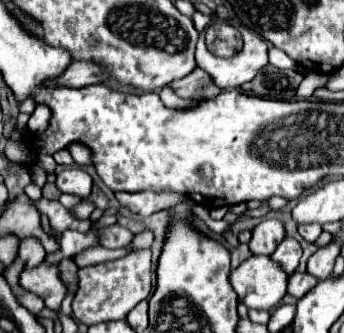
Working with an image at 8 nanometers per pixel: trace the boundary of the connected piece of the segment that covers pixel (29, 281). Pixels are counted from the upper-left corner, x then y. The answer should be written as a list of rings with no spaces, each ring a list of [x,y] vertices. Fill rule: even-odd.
[[[39,264],[37,268],[25,270],[21,272],[19,284],[29,290],[35,292],[37,296],[43,298],[45,306],[51,310],[61,310],[61,300],[65,298],[65,284],[59,280],[59,270],[57,266],[49,266],[49,264]]]

